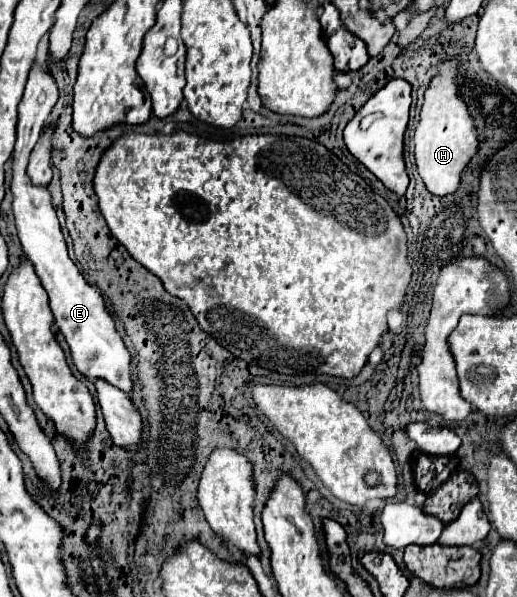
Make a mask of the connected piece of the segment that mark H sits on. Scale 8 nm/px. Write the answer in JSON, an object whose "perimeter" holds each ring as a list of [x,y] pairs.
{"perimeter":[[[442,62],[436,78],[432,78],[428,90],[424,92],[424,106],[414,136],[414,158],[418,174],[422,176],[426,188],[438,196],[456,192],[460,172],[464,170],[464,166],[468,164],[468,160],[474,156],[476,150],[478,150],[476,130],[464,100],[458,96],[454,62]]]}

